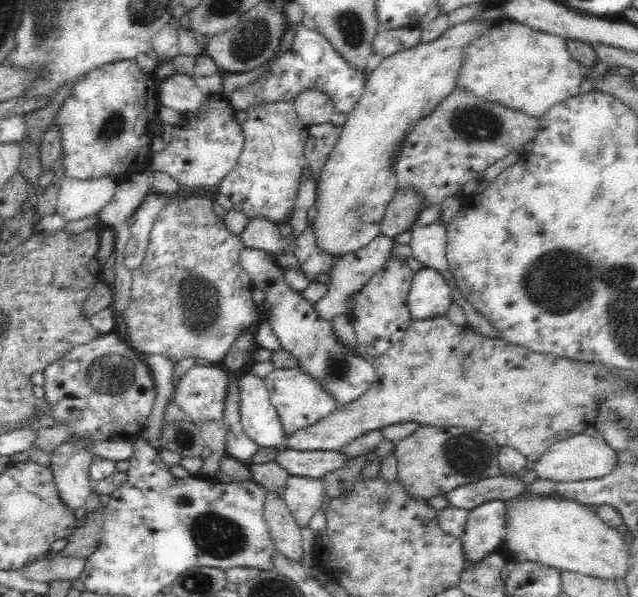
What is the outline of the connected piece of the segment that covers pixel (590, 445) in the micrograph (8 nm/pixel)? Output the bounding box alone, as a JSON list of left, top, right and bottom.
[534,433,617,482]

